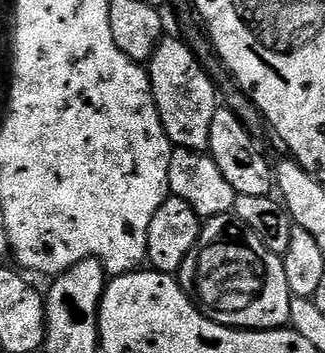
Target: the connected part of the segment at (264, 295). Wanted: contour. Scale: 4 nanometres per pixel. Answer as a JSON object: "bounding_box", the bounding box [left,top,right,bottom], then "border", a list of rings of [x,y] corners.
{"bounding_box":[177,217,291,329],"border":[[[212,217],[200,228],[199,238],[189,251],[185,263],[177,274],[179,286],[187,290],[188,294],[197,302],[200,310],[211,321],[216,321],[218,325],[227,325],[231,329],[282,329],[291,319],[291,299],[289,283],[285,279],[285,267],[280,254],[270,253],[251,234],[250,231],[237,233],[231,239],[223,237],[223,217]]]}

